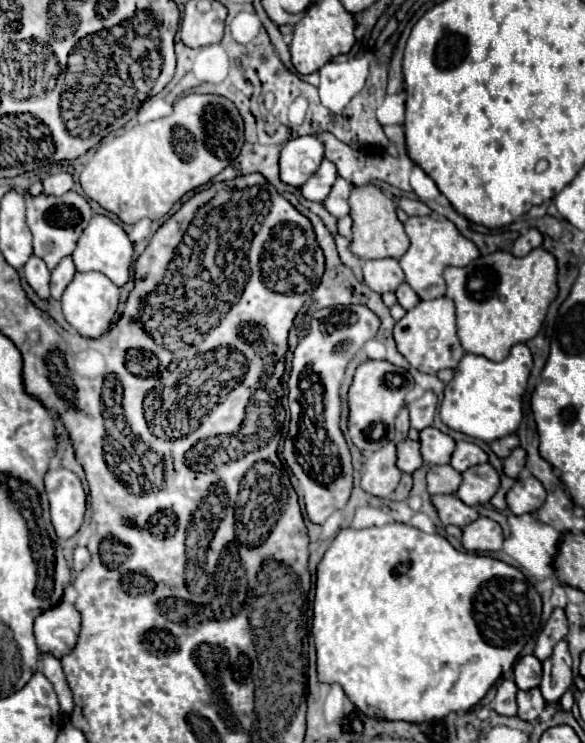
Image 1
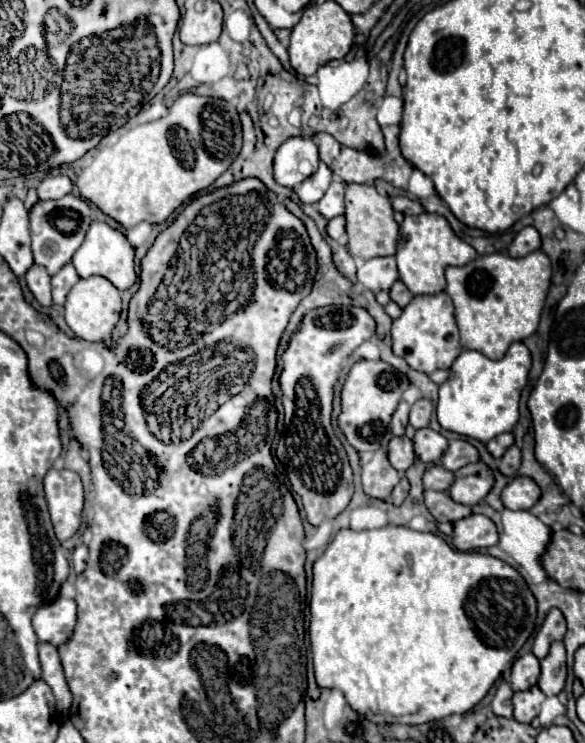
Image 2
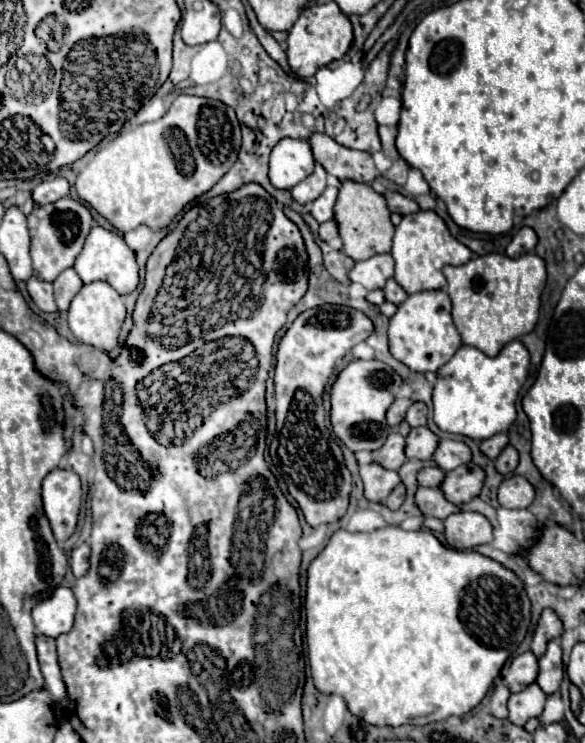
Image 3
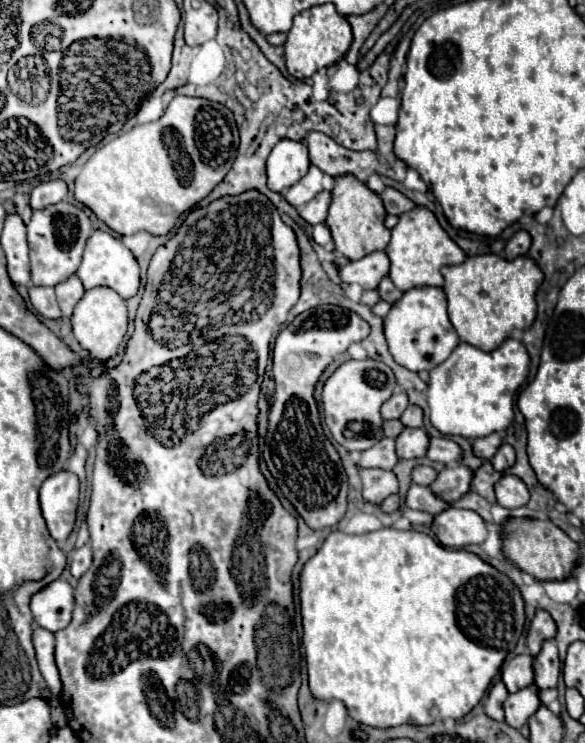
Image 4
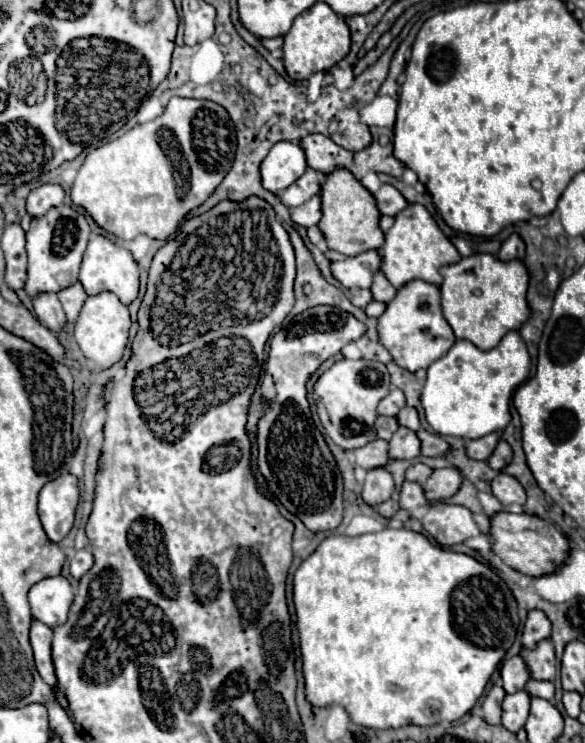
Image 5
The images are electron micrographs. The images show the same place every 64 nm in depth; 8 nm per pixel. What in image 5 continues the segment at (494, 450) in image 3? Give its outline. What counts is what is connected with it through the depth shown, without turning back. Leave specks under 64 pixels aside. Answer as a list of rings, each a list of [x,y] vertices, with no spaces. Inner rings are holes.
[[[488,434],[488,436],[482,436],[482,438],[470,440],[470,442],[466,442],[466,454],[474,460],[488,460],[490,454],[494,452],[498,440],[500,440],[498,434]]]

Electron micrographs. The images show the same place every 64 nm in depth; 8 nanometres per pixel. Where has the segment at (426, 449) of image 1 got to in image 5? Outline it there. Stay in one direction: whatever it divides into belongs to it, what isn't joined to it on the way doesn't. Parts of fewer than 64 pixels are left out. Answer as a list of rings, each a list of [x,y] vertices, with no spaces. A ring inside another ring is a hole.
[[[400,426],[390,440],[390,456],[394,460],[410,460],[420,456],[420,440],[416,432]]]

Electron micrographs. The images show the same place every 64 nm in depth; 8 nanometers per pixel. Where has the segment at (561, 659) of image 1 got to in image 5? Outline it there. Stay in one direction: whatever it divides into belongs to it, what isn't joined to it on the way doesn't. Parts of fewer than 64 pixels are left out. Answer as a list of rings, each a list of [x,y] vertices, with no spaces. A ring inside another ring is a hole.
[[[540,640],[536,650],[528,650],[522,656],[524,656],[528,670],[530,670],[534,680],[550,680],[550,682],[554,680],[554,676],[556,676],[556,654],[554,654],[554,646],[550,640]]]

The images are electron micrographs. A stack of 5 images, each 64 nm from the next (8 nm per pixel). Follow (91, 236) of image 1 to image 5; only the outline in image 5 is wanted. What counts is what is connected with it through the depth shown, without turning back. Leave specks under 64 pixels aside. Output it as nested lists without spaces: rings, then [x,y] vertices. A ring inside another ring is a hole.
[[[98,234],[92,236],[88,242],[78,280],[82,282],[82,286],[88,294],[96,294],[96,292],[104,292],[104,290],[116,292],[116,296],[120,296],[122,304],[130,304],[138,296],[138,264],[134,262],[132,254],[126,248],[118,246],[116,242],[104,238],[104,236],[98,236]]]

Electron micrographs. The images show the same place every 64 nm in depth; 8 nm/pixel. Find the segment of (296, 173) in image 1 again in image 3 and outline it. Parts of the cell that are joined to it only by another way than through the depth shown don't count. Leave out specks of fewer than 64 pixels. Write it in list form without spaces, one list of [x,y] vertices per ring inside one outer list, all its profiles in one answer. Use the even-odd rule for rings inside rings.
[[[284,138],[280,140],[270,156],[270,180],[276,188],[290,190],[314,172],[314,156],[310,142]]]

